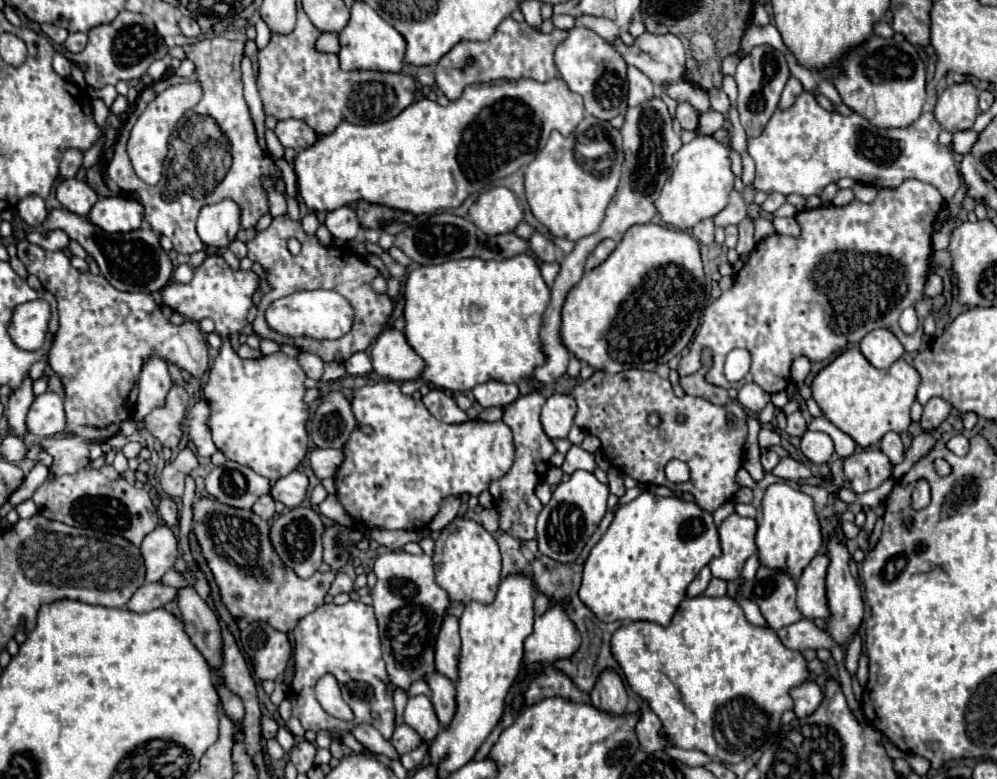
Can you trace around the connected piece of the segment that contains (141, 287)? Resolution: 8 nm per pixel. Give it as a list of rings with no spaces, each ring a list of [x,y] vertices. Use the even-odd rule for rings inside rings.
[[[52,209],[44,221],[44,229],[46,231],[62,229],[64,233],[68,233],[70,239],[78,241],[88,251],[88,255],[92,255],[96,259],[104,279],[118,291],[154,293],[154,291],[160,291],[162,287],[166,287],[166,283],[172,277],[174,267],[172,267],[170,255],[160,247],[158,235],[148,225],[144,225],[136,231],[130,231],[130,233],[112,235],[112,233],[102,231],[88,219],[74,215],[68,209]]]

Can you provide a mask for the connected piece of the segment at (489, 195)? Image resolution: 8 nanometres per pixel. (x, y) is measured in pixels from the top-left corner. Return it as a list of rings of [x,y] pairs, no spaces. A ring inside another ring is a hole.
[[[506,187],[484,191],[470,207],[472,223],[486,235],[500,235],[514,231],[524,213],[518,207],[514,193]]]

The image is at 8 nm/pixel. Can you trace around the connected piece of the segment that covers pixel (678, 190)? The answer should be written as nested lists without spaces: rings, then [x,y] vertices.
[[[696,135],[674,153],[674,175],[670,175],[660,197],[656,199],[656,209],[664,223],[676,229],[692,229],[698,221],[714,217],[726,207],[728,195],[734,189],[734,173],[730,169],[728,155],[730,151],[726,145],[704,135]]]

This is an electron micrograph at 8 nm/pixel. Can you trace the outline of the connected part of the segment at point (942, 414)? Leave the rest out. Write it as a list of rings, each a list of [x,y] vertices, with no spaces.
[[[932,397],[926,405],[924,405],[924,413],[922,413],[922,421],[920,427],[924,431],[932,431],[936,429],[952,411],[952,405],[940,397]]]

